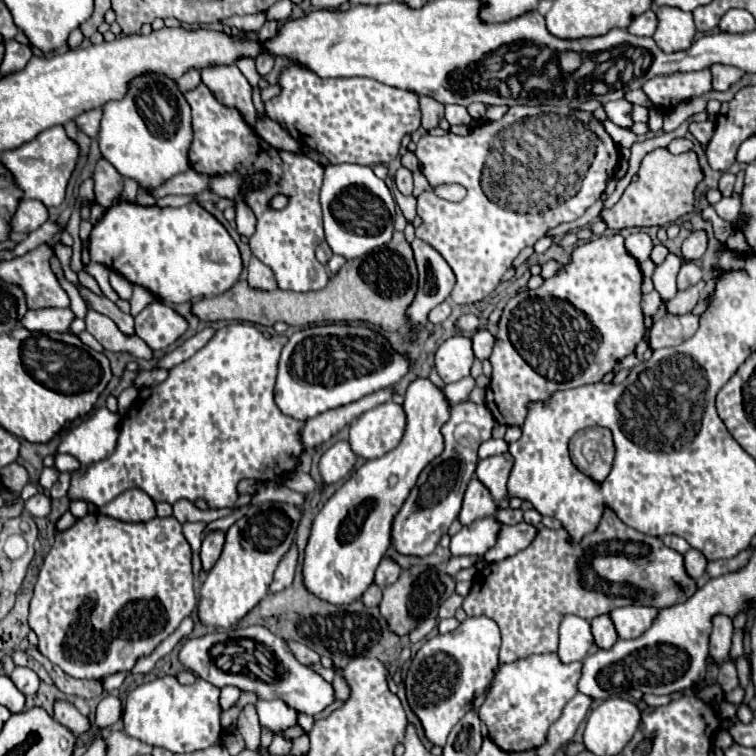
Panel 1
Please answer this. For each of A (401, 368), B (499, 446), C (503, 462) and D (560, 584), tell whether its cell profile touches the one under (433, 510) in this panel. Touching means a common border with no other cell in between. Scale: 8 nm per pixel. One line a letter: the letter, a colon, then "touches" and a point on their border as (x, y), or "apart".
A: apart
B: touches (479, 446)
C: touches (476, 466)
D: apart

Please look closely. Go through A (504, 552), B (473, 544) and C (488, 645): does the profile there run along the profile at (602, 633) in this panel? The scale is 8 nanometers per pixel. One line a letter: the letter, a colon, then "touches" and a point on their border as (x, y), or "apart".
A: apart
B: apart
C: apart

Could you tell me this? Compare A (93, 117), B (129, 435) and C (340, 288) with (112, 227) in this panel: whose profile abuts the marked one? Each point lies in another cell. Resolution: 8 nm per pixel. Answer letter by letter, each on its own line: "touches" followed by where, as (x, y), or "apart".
A: apart
B: apart
C: touches (217, 294)

